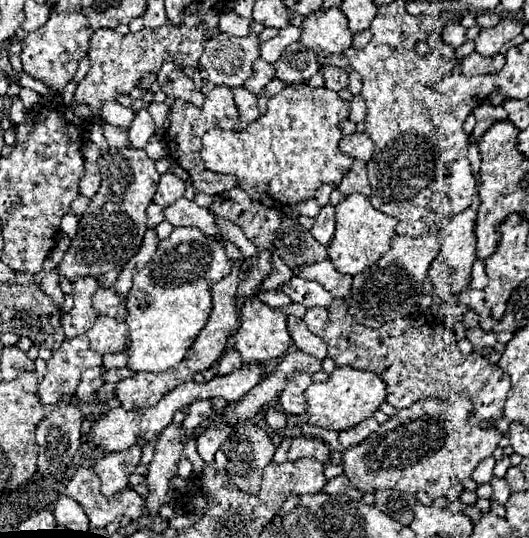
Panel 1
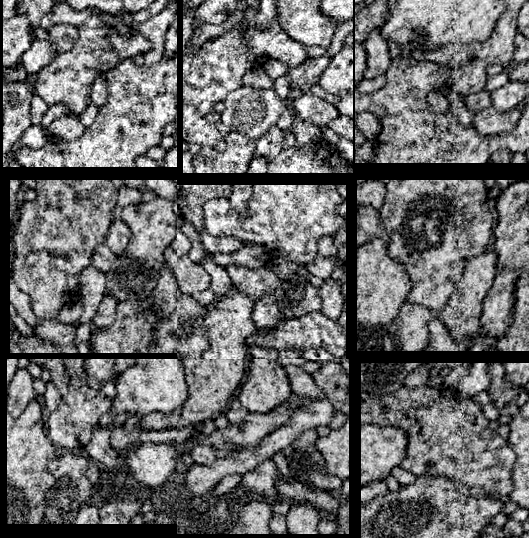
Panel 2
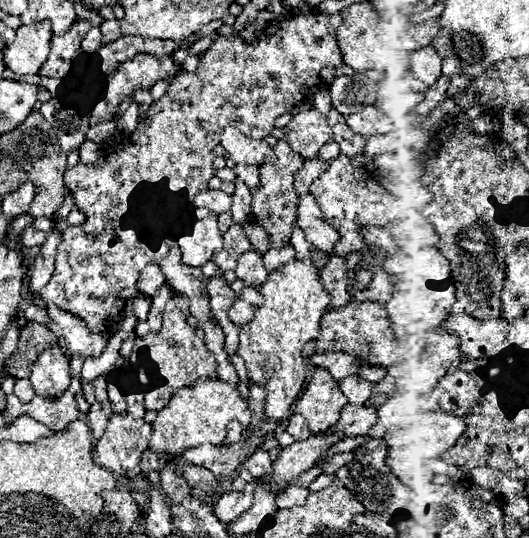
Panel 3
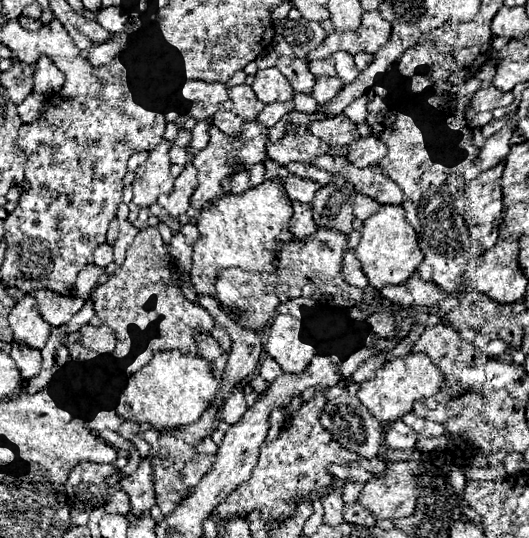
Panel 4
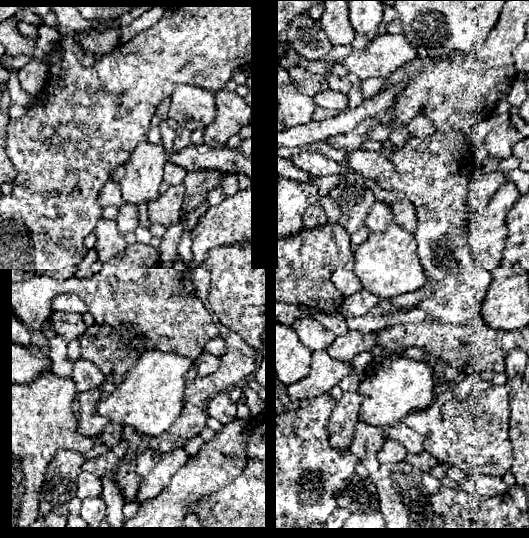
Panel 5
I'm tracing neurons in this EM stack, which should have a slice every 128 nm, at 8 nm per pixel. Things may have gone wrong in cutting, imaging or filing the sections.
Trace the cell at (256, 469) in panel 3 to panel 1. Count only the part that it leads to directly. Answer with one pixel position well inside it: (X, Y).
(200, 410)

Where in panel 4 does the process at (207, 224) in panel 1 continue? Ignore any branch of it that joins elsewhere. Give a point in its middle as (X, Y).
(226, 153)

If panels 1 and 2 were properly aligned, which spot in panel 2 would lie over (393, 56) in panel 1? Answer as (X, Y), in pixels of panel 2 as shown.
(411, 102)

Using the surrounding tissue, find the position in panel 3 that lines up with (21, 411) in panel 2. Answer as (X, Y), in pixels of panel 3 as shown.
(70, 438)

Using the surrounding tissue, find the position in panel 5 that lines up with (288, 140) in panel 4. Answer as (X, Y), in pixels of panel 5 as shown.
(300, 153)

